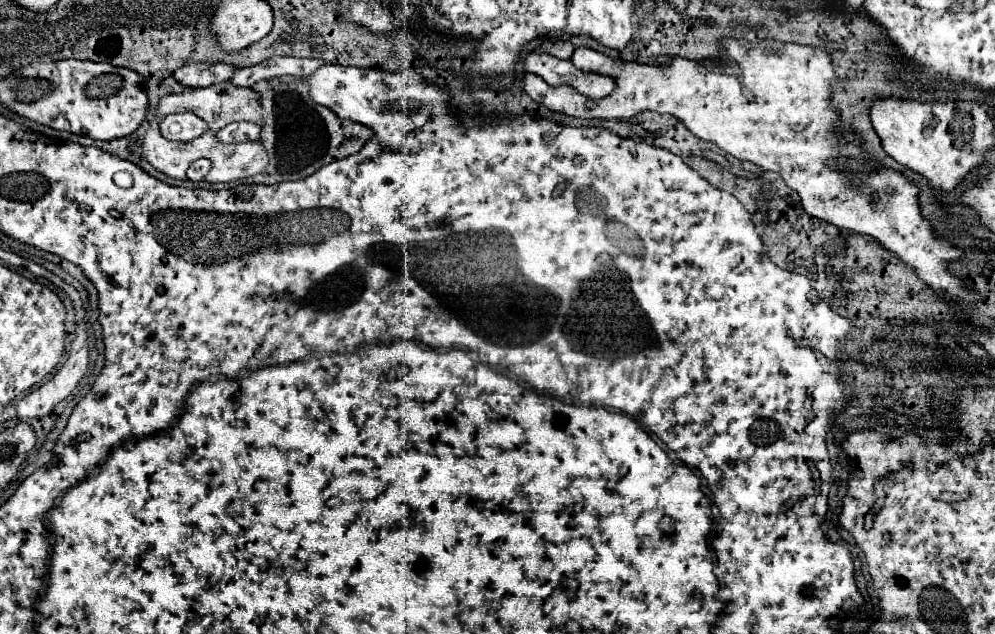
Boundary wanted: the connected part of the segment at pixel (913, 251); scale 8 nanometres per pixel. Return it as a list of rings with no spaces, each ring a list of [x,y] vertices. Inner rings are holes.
[[[724,39],[722,41],[726,51],[722,59],[732,59],[730,63],[718,63],[718,61],[686,61],[682,57],[676,57],[670,65],[666,67],[650,67],[650,65],[640,65],[640,63],[624,63],[620,59],[610,59],[598,51],[592,49],[576,49],[572,55],[572,63],[576,69],[586,71],[586,73],[600,73],[600,75],[610,75],[616,79],[616,89],[602,99],[592,99],[582,93],[578,93],[570,85],[558,85],[550,87],[542,77],[526,73],[524,77],[524,91],[536,101],[548,107],[550,111],[558,111],[570,117],[582,117],[582,119],[614,119],[614,121],[628,121],[640,111],[658,111],[658,113],[672,113],[676,115],[696,137],[716,143],[722,151],[734,155],[736,159],[750,161],[760,165],[766,171],[776,171],[782,175],[786,185],[794,189],[800,199],[802,207],[806,213],[812,217],[832,223],[840,229],[850,229],[858,231],[864,235],[870,235],[878,239],[882,247],[886,247],[890,253],[896,253],[906,265],[914,267],[914,271],[920,275],[922,281],[926,281],[930,287],[934,287],[938,293],[942,293],[948,299],[954,299],[966,307],[970,307],[978,295],[960,285],[956,277],[952,277],[946,267],[948,261],[958,259],[962,255],[960,249],[952,247],[948,241],[938,239],[930,223],[922,219],[920,209],[918,209],[918,189],[910,185],[898,171],[892,169],[880,169],[876,177],[866,177],[864,189],[868,191],[858,191],[856,187],[846,187],[844,177],[838,173],[838,167],[832,165],[832,159],[836,159],[836,149],[842,149],[844,155],[860,159],[862,163],[868,159],[868,155],[860,153],[858,141],[854,139],[852,133],[844,133],[842,137],[836,135],[834,125],[836,125],[836,113],[830,107],[830,85],[836,79],[834,67],[830,63],[830,57],[826,51],[818,47],[806,47],[806,45],[794,45],[794,43],[778,43],[778,41],[762,41],[762,43],[748,43],[748,41],[736,41],[736,39]],[[616,69],[636,69],[636,75],[616,71]]]

